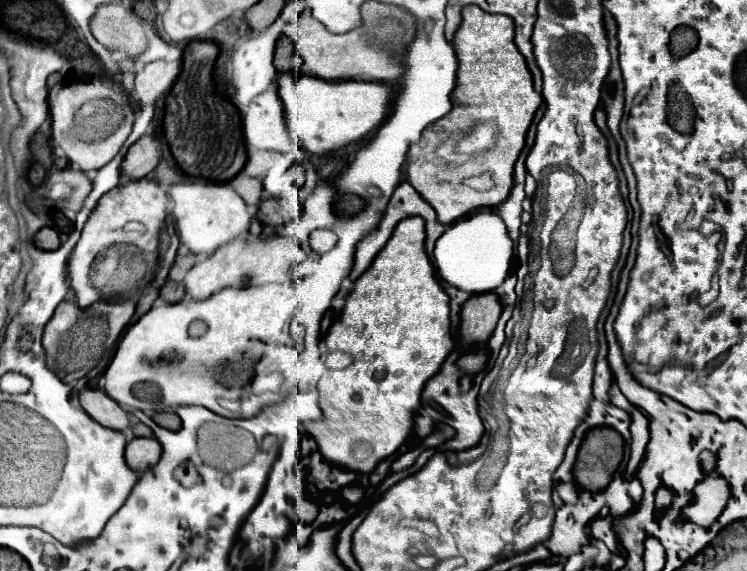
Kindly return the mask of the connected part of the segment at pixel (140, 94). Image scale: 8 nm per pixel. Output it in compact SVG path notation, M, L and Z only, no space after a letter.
M152 61L146 63L134 81L134 99L140 105L154 103L160 95L170 91L174 79L180 73L180 63L166 63L166 61Z

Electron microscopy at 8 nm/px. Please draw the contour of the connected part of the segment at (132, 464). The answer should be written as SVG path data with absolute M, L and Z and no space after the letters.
M132 439L126 445L126 463L130 469L142 473L156 465L156 461L162 457L162 445L156 439Z

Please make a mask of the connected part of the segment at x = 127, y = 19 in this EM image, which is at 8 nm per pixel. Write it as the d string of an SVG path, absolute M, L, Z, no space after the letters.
M122 3L100 5L90 21L90 31L106 49L120 49L130 59L138 59L148 47L144 21Z

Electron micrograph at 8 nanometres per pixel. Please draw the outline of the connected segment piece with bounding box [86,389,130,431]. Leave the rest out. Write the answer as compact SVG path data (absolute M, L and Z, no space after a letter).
M96 389L96 393L98 393L98 397L96 397L96 401L92 401L92 403L88 405L88 411L86 411L86 413L88 413L94 421L98 421L100 425L104 425L104 427L108 427L108 429L124 431L124 429L130 425L128 413L126 413L116 401L112 401L110 397L106 397L104 391Z

